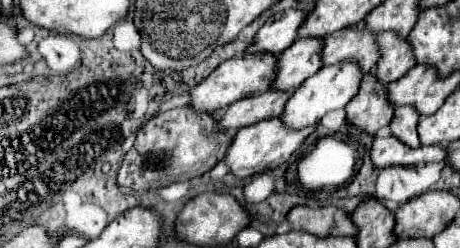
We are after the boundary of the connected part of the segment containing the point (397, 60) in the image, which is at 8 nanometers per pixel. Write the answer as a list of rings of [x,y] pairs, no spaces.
[[[380,32],[376,36],[380,58],[376,62],[376,78],[382,86],[400,80],[412,66],[414,54],[404,38],[394,32]]]

